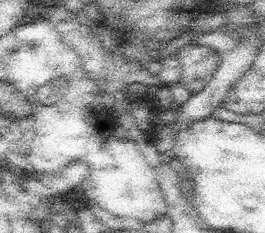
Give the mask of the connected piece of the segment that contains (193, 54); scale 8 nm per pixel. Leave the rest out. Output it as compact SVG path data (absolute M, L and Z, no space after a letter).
M185 45L179 49L179 85L183 85L191 95L199 93L215 75L221 59L219 55L201 45Z

